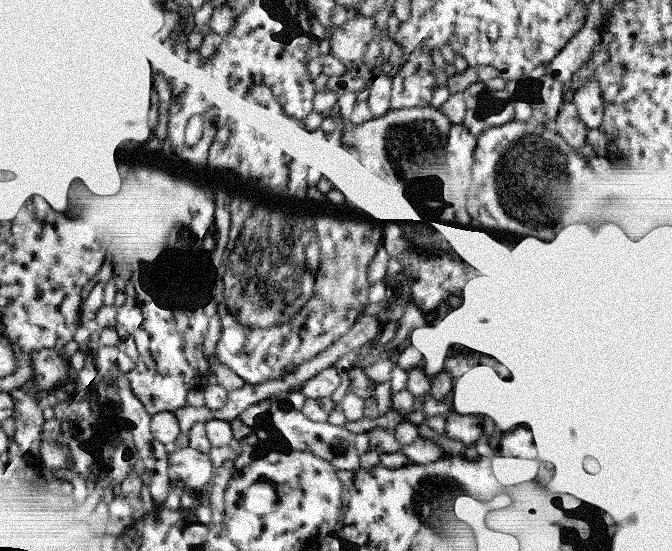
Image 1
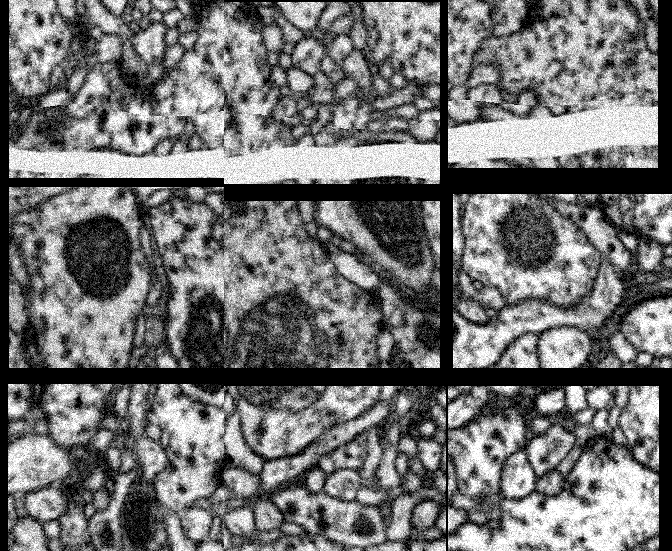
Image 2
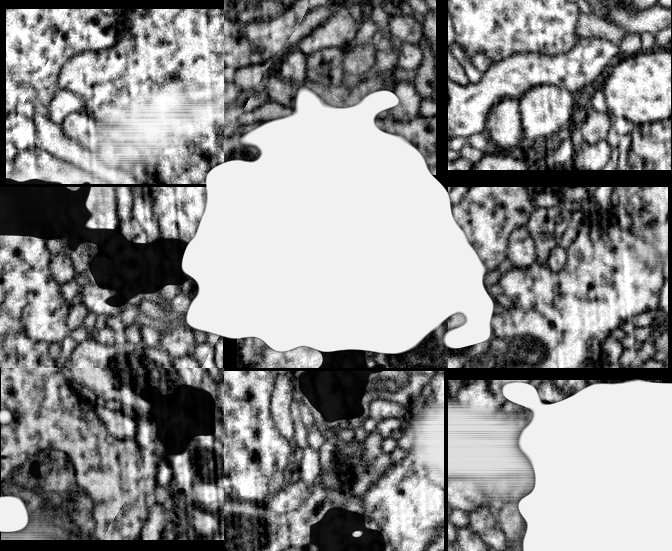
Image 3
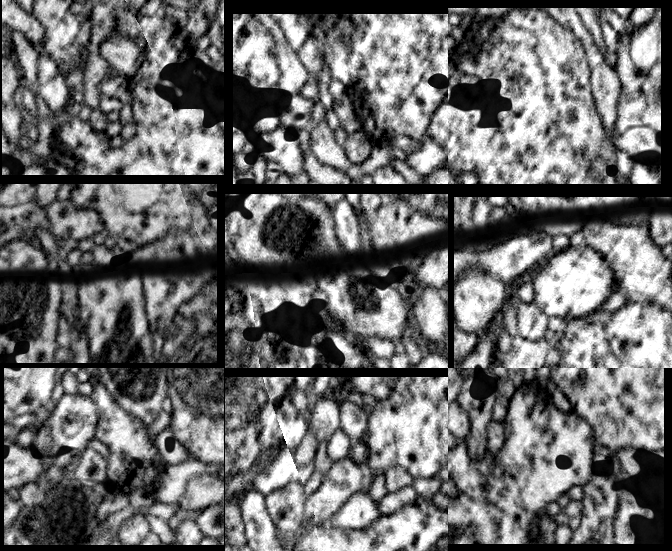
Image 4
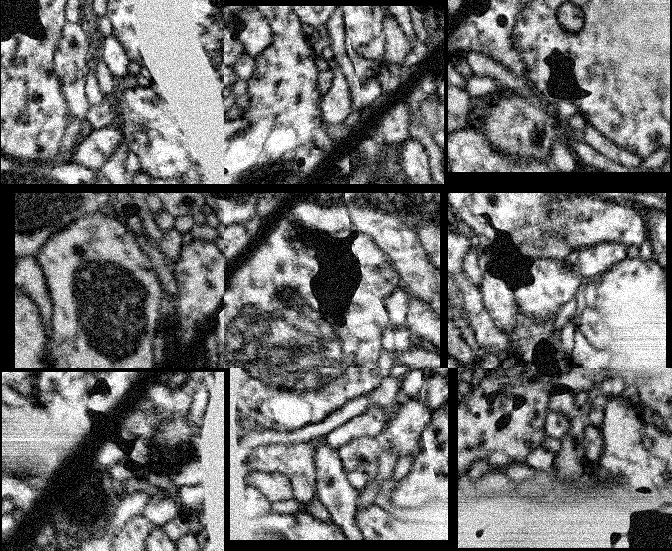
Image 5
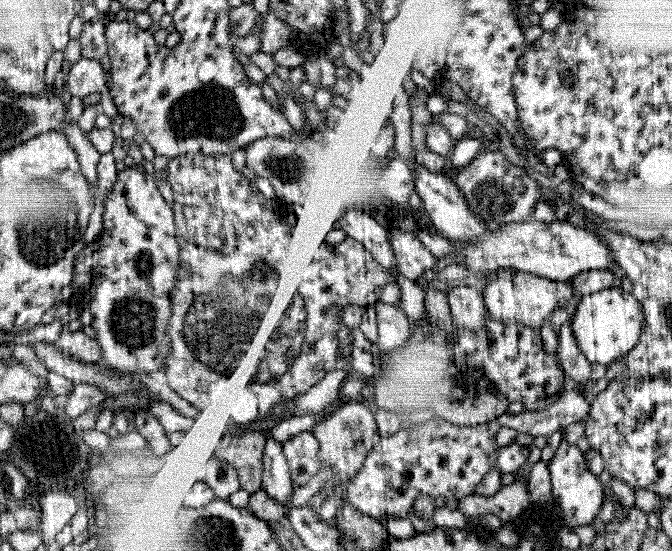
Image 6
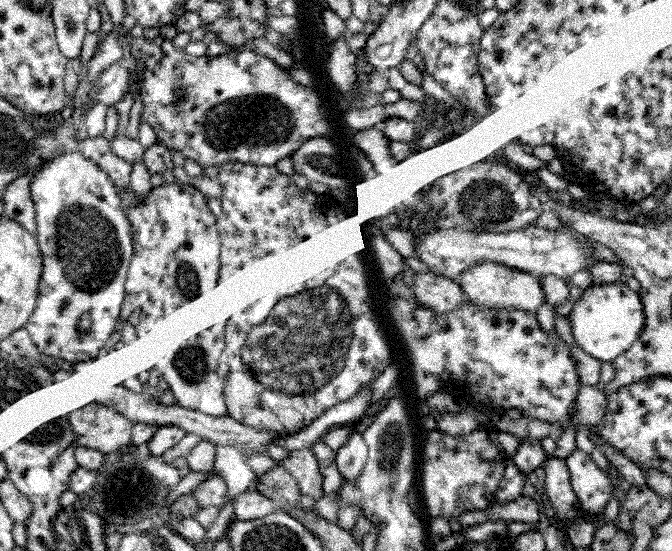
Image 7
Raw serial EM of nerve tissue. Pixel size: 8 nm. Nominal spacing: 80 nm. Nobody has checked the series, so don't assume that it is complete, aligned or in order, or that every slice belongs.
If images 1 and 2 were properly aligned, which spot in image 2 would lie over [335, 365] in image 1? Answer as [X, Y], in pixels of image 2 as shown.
[357, 438]

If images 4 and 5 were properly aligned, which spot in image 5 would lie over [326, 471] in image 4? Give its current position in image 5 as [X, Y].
[414, 461]

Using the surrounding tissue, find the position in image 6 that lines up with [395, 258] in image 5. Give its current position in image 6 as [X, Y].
[378, 271]

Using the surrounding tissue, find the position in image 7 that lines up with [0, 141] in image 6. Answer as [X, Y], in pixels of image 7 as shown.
[29, 166]

